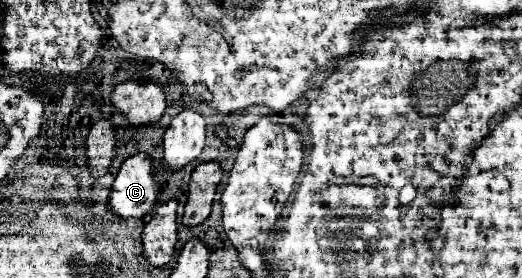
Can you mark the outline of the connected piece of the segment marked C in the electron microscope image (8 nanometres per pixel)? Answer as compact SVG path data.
M139 152L121 164L109 196L111 210L123 218L143 218L159 204L163 186L155 180L153 158Z

